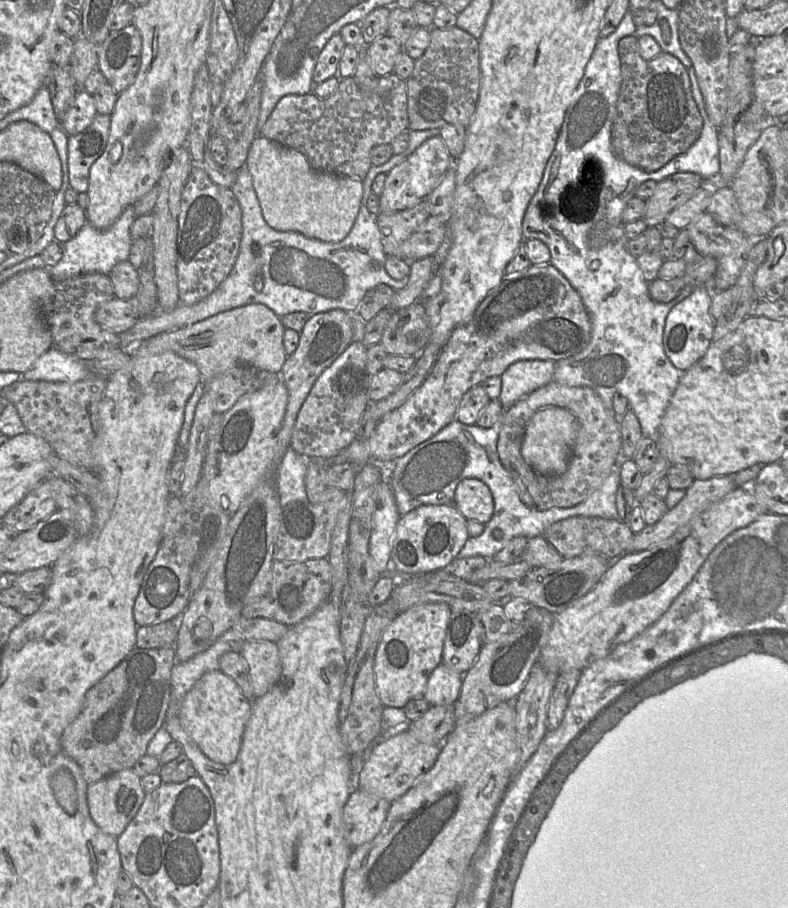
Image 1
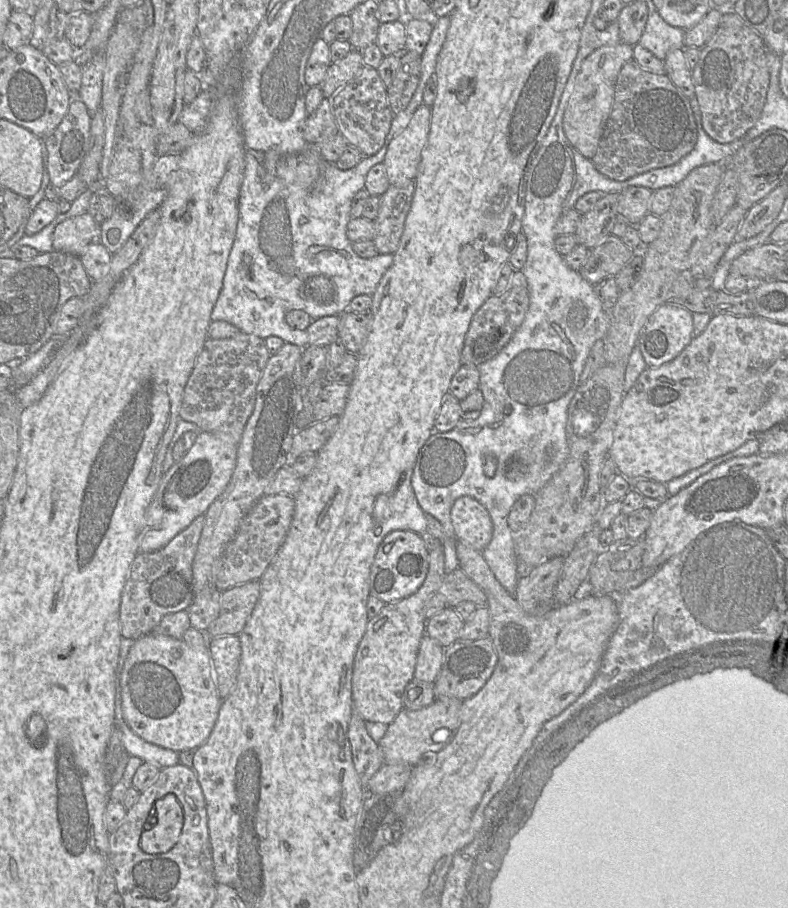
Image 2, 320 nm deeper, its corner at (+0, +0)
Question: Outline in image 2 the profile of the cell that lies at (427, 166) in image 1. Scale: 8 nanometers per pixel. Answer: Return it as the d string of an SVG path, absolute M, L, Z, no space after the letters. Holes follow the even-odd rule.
M420 105L408 126L390 142L383 164L390 185L415 183L431 124L431 107Z

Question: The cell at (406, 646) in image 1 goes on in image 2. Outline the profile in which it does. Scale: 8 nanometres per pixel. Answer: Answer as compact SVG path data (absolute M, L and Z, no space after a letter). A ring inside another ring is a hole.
M443 548L430 549L428 573L418 591L398 602L385 604L376 617L369 619L352 674L353 708L366 722L389 725L403 709L403 693L414 678L420 642L426 635L424 608L428 599L438 592L445 575Z

